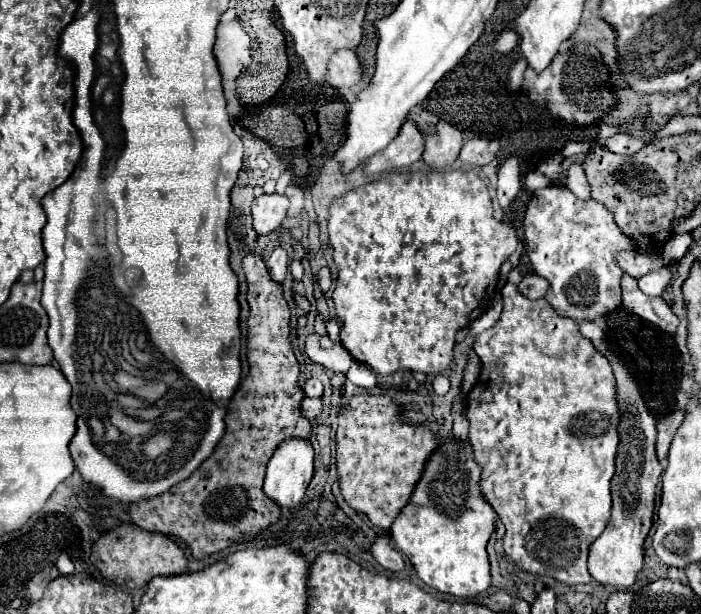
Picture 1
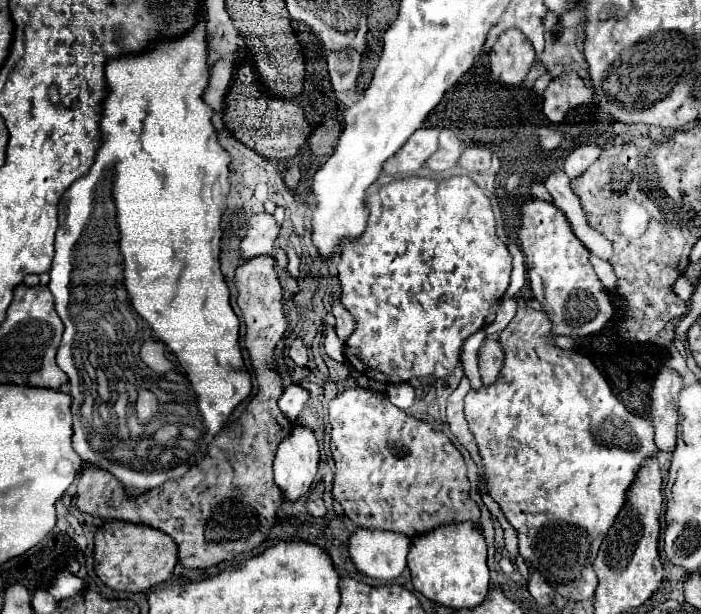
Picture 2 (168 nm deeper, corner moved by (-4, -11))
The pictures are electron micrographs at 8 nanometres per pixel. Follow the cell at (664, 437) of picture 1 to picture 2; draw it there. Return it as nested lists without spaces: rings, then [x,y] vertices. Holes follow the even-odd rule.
[[[662,365],[654,375],[650,389],[650,409],[656,429],[656,447],[660,451],[674,451],[676,445],[676,393],[682,389],[682,377],[678,371]]]

